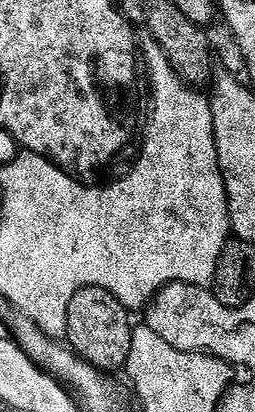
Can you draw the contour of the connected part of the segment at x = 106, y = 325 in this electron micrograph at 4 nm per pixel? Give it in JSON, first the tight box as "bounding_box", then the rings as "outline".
{"bounding_box":[65,286,133,372],"outline":[[[84,286],[67,299],[65,309],[67,311],[66,345],[93,368],[104,372],[122,371],[127,364],[133,329],[132,323],[127,323],[129,314],[124,310],[123,305],[101,288]]]}

